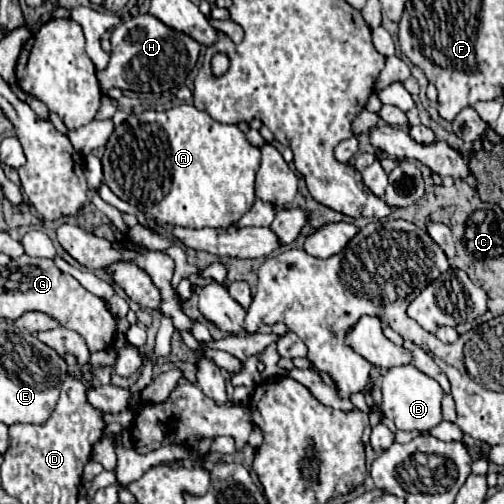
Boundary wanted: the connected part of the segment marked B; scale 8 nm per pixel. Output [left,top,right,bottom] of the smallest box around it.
[381,366,445,432]

